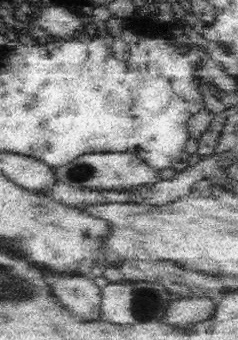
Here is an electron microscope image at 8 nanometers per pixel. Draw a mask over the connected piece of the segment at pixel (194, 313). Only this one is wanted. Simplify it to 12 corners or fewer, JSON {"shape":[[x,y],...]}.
{"shape":[[212,300],[168,303],[158,322],[190,324],[212,312]]}

